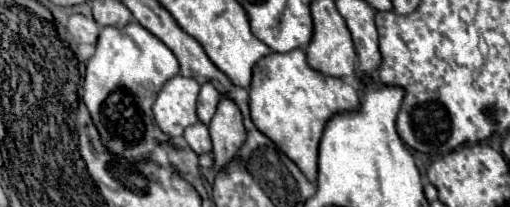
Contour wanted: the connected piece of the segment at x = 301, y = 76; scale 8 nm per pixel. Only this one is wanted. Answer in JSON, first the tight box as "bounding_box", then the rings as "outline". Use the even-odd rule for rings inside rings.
{"bounding_box":[250,50,360,184],"outline":[[[292,50],[286,54],[268,54],[262,60],[264,74],[254,74],[250,84],[250,116],[254,126],[266,134],[274,144],[302,170],[302,174],[316,184],[316,170],[318,170],[318,140],[322,138],[322,128],[326,128],[326,120],[334,116],[334,112],[350,112],[350,108],[358,108],[360,92],[350,86],[348,82],[332,76],[324,76],[312,70],[306,62],[306,54],[302,50]]]}

